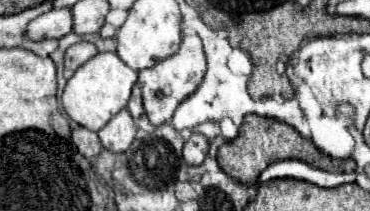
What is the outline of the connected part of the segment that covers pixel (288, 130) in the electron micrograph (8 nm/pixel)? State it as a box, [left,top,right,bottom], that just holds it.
[217,115,347,185]

